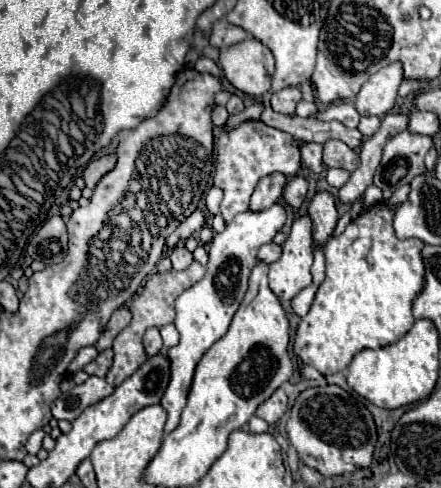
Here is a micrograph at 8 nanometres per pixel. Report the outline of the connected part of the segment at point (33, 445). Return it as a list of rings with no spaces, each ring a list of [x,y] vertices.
[[[36,430],[29,436],[25,448],[29,454],[37,455],[39,450],[42,448],[42,441],[45,436],[45,432],[41,430]]]

